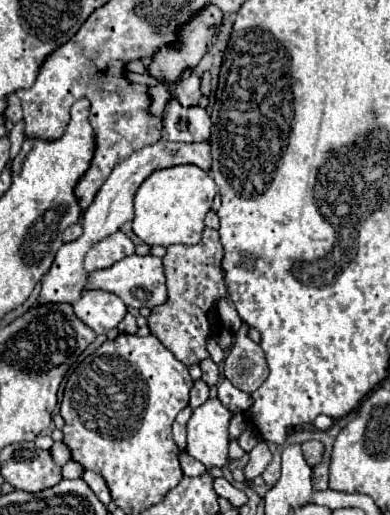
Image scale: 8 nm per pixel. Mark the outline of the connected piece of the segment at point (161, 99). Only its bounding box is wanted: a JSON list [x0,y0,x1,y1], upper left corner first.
[149,85,171,115]

